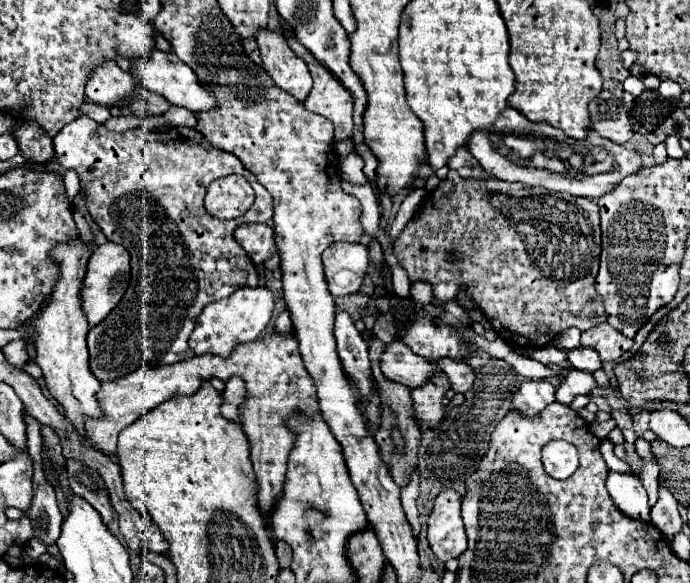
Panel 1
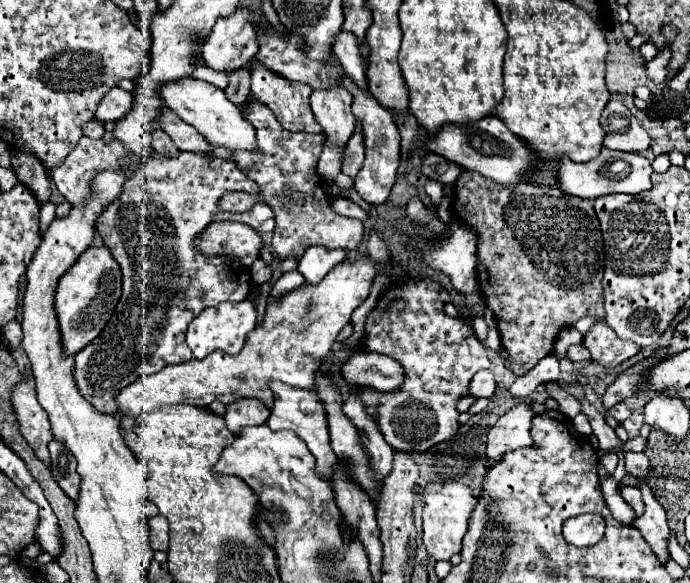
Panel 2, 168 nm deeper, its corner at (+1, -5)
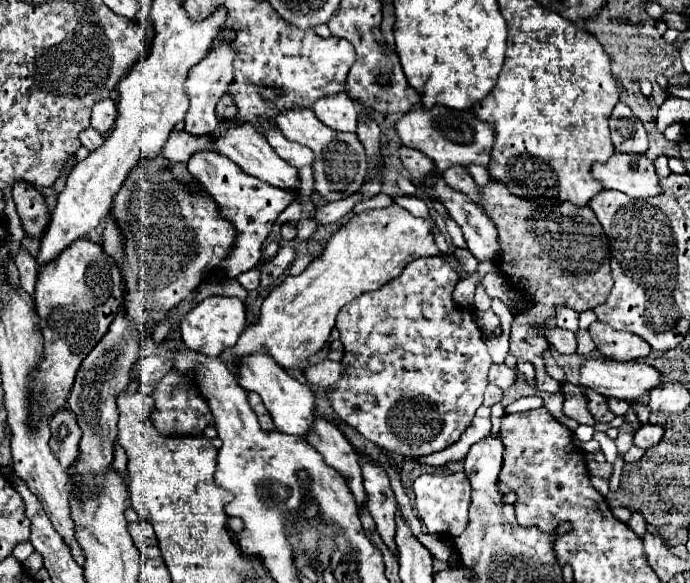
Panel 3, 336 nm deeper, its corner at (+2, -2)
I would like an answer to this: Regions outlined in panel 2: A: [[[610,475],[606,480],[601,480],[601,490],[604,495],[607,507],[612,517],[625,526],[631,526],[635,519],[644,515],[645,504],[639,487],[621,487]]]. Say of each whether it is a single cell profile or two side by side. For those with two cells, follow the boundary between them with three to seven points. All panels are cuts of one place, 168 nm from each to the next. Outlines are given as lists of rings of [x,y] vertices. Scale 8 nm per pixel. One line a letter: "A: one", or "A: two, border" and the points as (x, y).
A: two, border (621, 491), (621, 497), (632, 508), (635, 518)

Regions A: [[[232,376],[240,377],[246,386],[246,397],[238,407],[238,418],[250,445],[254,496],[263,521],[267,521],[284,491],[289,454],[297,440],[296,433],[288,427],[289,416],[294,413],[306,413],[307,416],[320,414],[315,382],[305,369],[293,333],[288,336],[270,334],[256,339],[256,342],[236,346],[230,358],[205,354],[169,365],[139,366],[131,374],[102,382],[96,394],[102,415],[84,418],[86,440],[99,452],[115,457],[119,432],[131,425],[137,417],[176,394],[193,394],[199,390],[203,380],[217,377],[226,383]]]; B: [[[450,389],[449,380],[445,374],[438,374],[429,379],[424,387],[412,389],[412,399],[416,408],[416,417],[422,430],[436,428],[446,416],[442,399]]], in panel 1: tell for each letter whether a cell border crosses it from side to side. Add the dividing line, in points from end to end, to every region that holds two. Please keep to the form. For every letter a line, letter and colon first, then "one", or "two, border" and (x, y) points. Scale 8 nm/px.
A: one
B: one

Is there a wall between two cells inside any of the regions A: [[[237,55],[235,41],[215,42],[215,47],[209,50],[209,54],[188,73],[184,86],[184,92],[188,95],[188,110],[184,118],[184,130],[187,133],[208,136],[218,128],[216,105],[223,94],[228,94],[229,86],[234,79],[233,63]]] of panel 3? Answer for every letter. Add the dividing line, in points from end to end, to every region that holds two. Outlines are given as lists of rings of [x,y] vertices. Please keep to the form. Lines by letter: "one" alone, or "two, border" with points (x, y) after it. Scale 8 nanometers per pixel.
A: one

